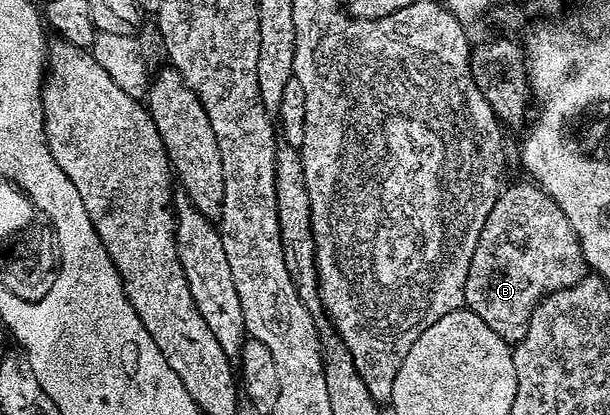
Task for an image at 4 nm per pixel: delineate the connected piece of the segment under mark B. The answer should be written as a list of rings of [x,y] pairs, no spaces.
[[[523,179],[515,185],[507,184],[496,199],[480,239],[476,239],[476,251],[472,251],[472,264],[468,267],[468,279],[464,283],[465,308],[471,309],[500,339],[507,343],[517,343],[524,339],[532,311],[550,293],[564,287],[572,287],[587,276],[588,266],[578,236],[568,223],[568,215],[560,211],[558,204],[539,185]]]

